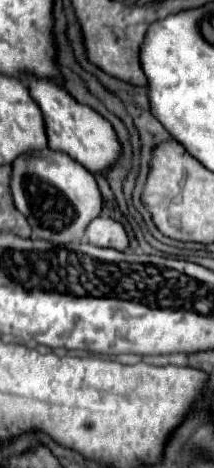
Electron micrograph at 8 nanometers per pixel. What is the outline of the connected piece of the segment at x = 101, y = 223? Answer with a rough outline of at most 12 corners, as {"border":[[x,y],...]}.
{"border":[[99,215],[85,229],[85,241],[117,251],[127,247],[123,225]]}

